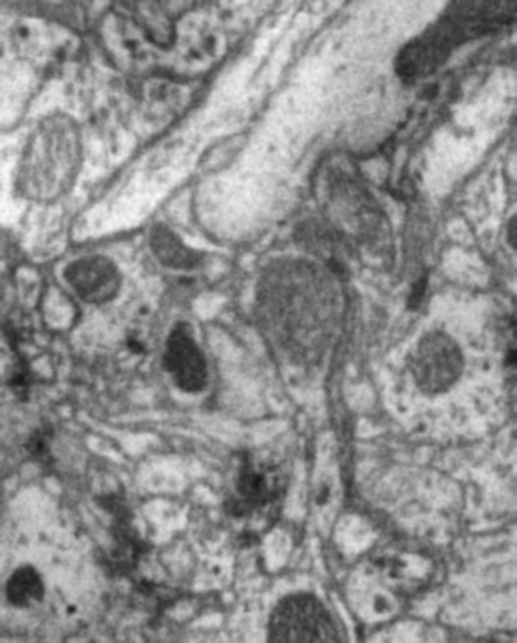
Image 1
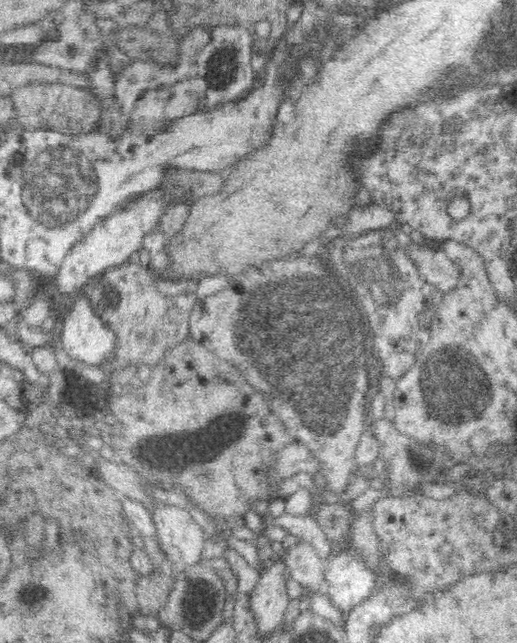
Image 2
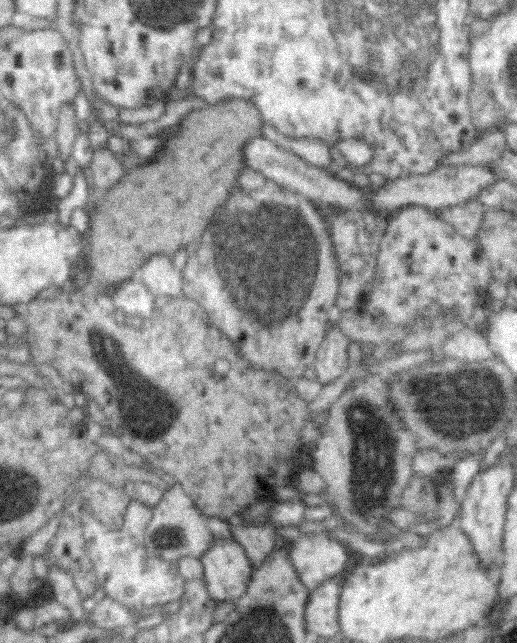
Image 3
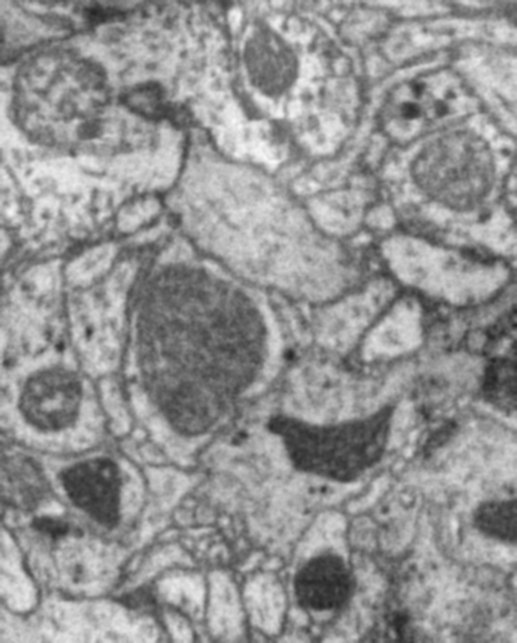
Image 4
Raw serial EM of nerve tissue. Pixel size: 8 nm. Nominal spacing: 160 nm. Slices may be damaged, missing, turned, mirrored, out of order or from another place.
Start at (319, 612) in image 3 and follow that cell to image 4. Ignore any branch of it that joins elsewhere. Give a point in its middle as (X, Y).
(181, 637)

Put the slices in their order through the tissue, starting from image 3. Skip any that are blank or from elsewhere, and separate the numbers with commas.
3, 4, 2, 1

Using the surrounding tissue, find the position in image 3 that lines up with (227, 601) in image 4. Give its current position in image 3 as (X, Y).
(278, 562)

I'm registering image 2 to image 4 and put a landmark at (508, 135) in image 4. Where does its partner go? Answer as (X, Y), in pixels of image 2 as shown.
(5, 155)

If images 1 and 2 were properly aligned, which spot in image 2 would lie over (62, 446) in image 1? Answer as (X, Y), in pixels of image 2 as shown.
(70, 477)

